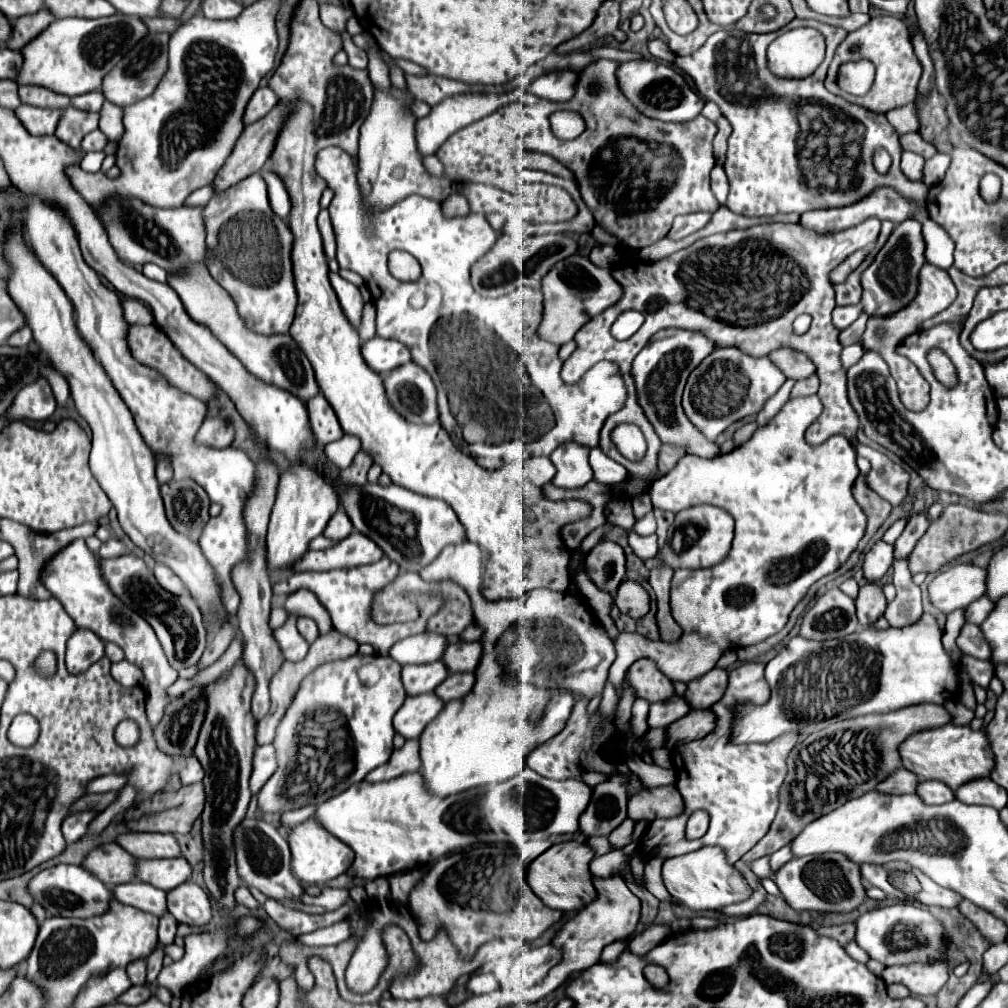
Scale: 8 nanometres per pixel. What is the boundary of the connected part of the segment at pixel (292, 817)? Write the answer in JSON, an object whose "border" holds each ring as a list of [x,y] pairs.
{"border":[[[304,806],[304,808],[298,808],[298,810],[284,812],[284,814],[280,816],[280,822],[286,824],[286,826],[296,826],[296,824],[308,820],[312,814],[314,814],[314,806]]]}

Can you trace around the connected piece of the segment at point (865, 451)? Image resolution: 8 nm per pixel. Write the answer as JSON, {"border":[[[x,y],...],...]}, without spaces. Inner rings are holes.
{"border":[[[856,444],[856,454],[868,458],[872,464],[870,472],[864,476],[866,484],[870,484],[870,488],[874,488],[874,492],[886,498],[892,506],[898,506],[908,492],[908,472],[900,464],[892,462],[886,454],[880,454],[868,446]]]}

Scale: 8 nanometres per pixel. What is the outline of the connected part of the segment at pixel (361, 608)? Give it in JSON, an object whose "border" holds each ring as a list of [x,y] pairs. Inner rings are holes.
{"border":[[[384,556],[382,560],[378,560],[374,564],[366,564],[366,566],[358,566],[358,568],[342,568],[342,570],[326,570],[326,572],[296,572],[294,576],[288,576],[286,580],[274,582],[274,588],[276,588],[276,596],[292,594],[294,590],[300,590],[300,588],[314,592],[318,602],[328,610],[328,614],[332,618],[332,626],[338,632],[350,636],[358,644],[368,642],[374,646],[376,654],[386,656],[388,648],[394,642],[426,630],[424,618],[420,618],[416,622],[398,622],[398,624],[390,624],[390,626],[378,626],[370,618],[370,594],[378,594],[382,588],[386,588],[390,582],[394,582],[398,572],[400,572],[398,564],[394,564],[388,556]]]}

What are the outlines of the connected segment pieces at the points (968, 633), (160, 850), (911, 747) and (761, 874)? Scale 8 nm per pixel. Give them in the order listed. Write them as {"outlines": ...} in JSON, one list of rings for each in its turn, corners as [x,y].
{"outlines":[[[[966,624],[956,640],[958,648],[974,658],[990,660],[990,644],[986,644],[986,638],[982,636],[982,628],[976,624]]],[[[126,832],[124,836],[118,836],[116,842],[134,858],[176,858],[180,856],[180,846],[172,834]]],[[[944,724],[940,728],[930,728],[928,732],[916,732],[900,744],[902,768],[914,772],[920,780],[942,781],[951,790],[972,778],[989,777],[994,768],[994,754],[990,750],[988,738],[982,730],[974,732],[970,726]]],[[[768,856],[760,858],[760,860],[754,860],[752,864],[752,872],[758,876],[758,878],[770,878],[772,872],[770,872],[770,866],[768,866]]]]}

